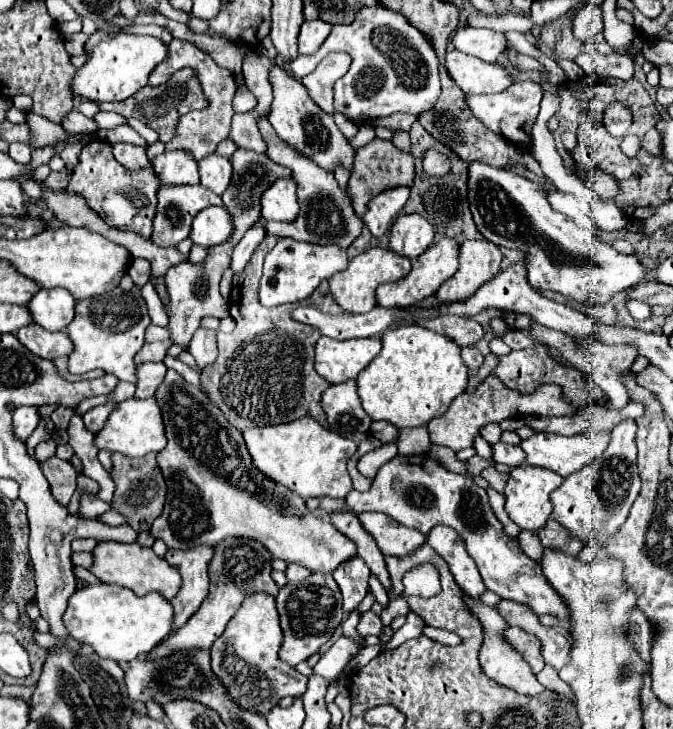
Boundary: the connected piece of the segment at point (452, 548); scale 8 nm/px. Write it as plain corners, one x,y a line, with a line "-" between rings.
437,525
427,535
427,545
431,545
449,565
455,583
471,597
479,597
485,591
481,575
477,573
475,561
469,557
465,549
465,541
457,535
457,531

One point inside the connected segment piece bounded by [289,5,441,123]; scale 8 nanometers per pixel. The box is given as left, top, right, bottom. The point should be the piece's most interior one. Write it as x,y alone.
395,68

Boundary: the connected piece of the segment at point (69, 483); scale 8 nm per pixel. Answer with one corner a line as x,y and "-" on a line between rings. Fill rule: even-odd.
57,457
43,461
43,475
51,485
53,497
61,505
69,505
75,489
77,489
77,473
69,461
61,461

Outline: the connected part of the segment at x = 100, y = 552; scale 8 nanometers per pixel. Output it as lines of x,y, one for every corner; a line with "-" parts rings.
101,541
93,549
93,565
89,569
99,581
109,585
121,585
131,589
135,595
145,595
151,591
161,593
165,599
173,599
177,589
181,587
181,575
167,561
157,557
153,549
141,547
139,543
117,543
117,541

